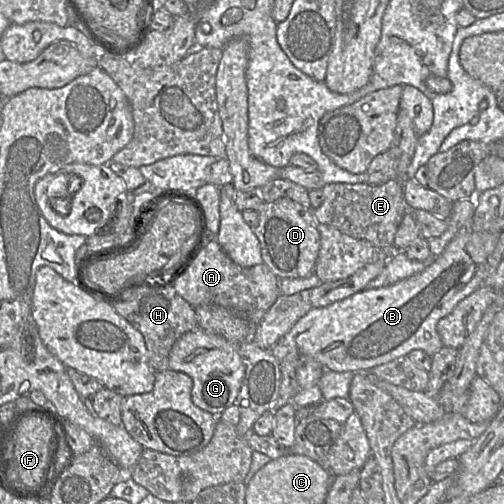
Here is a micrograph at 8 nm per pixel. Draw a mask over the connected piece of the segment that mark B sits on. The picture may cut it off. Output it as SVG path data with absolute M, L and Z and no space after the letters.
M471 224L469 228L460 230L444 251L422 272L385 287L364 288L328 306L311 309L269 350L279 363L287 354L298 353L319 362L326 370L355 373L368 373L380 364L407 356L412 350L423 350L432 357L444 346L437 331L438 321L483 285L487 259L495 249L499 237L500 235L488 231L473 231Z

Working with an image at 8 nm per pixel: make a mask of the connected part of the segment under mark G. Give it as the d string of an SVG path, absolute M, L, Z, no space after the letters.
M200 328L183 334L174 343L169 353L168 365L169 370L183 372L191 377L192 402L217 418L226 408L234 404L245 376L245 365L238 353L237 344Z

